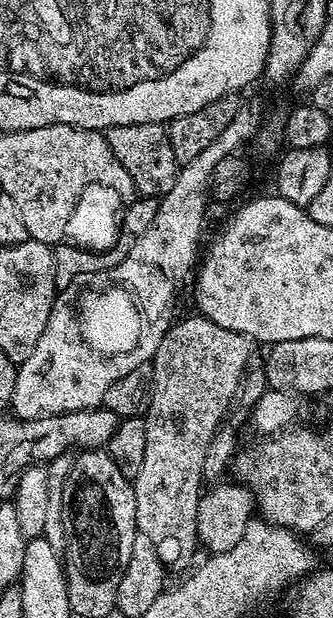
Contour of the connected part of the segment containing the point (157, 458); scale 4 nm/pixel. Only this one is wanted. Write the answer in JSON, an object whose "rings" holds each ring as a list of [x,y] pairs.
{"rings":[[[193,316],[186,317],[183,321],[182,318],[175,320],[164,339],[160,339],[160,347],[152,358],[152,403],[144,418],[148,444],[144,447],[144,464],[140,467],[140,475],[132,478],[138,531],[152,539],[156,555],[160,555],[160,563],[171,574],[181,574],[195,564],[194,552],[199,552],[200,546],[194,520],[198,500],[204,492],[204,455],[208,455],[208,443],[212,443],[212,437],[235,404],[238,391],[242,387],[242,379],[252,365],[250,356],[256,349],[255,342],[248,335],[228,331],[228,327],[220,327],[220,323],[212,323],[204,316]]]}

